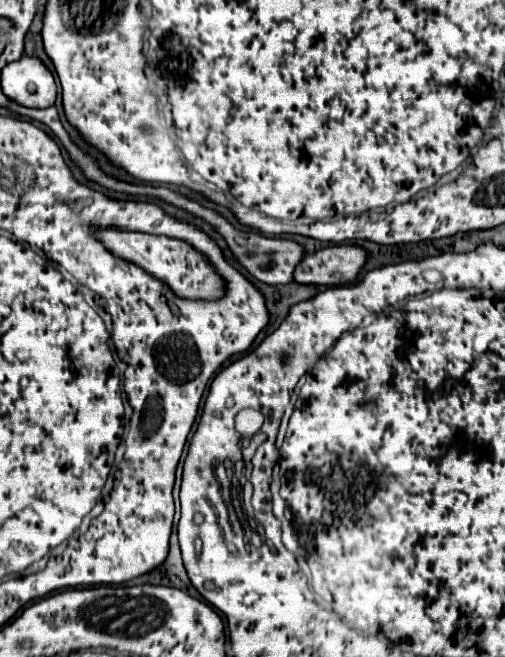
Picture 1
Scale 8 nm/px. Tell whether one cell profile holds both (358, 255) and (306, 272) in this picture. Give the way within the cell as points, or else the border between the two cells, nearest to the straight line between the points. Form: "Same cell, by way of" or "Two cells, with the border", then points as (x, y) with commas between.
Same cell, by way of (328, 271)

